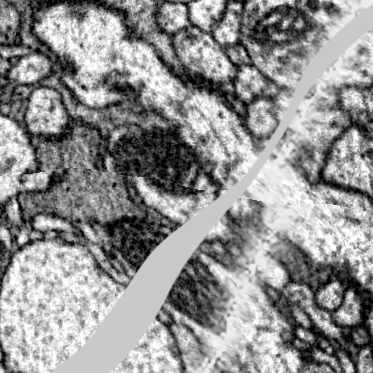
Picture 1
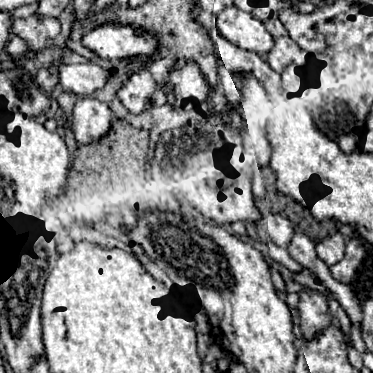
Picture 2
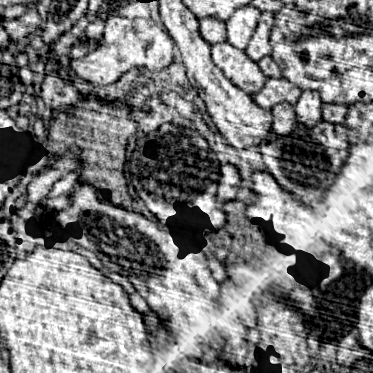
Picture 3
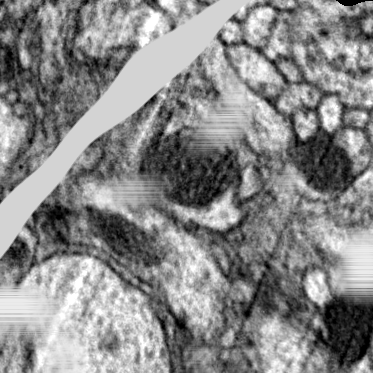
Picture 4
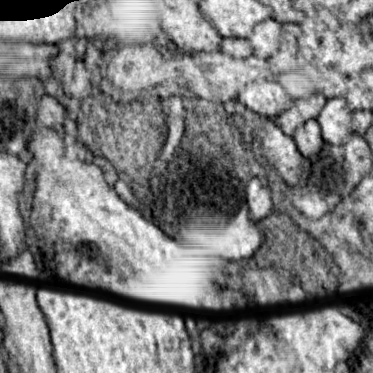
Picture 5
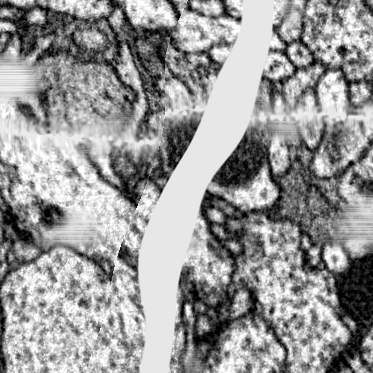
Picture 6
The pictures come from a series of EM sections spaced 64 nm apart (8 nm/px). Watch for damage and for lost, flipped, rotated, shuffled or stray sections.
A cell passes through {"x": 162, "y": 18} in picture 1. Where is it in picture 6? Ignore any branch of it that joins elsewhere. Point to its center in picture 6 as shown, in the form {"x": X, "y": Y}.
{"x": 210, "y": 7}

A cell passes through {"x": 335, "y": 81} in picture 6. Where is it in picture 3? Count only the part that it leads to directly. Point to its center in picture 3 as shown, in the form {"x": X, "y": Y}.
{"x": 308, "y": 110}

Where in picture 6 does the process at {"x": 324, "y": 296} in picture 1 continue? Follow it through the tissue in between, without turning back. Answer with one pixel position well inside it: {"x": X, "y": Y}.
{"x": 337, "y": 259}

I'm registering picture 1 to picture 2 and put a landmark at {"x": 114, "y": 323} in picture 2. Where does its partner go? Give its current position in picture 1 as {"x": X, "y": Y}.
{"x": 70, "y": 317}

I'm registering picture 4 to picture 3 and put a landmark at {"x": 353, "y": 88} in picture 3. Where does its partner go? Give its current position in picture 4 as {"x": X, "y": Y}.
{"x": 371, "y": 92}

